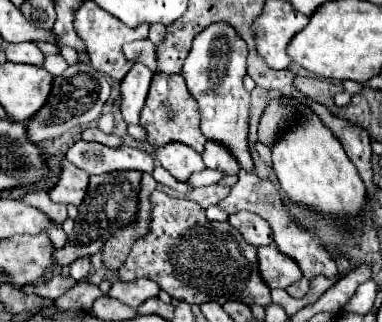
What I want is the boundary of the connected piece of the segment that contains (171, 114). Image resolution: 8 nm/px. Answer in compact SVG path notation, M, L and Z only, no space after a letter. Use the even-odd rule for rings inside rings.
M157 72L153 76L147 102L141 110L141 126L147 130L149 144L167 144L167 142L183 142L197 152L203 152L203 146L207 138L203 138L199 130L199 106L195 106L195 100L191 98L185 80L181 74L161 74Z

